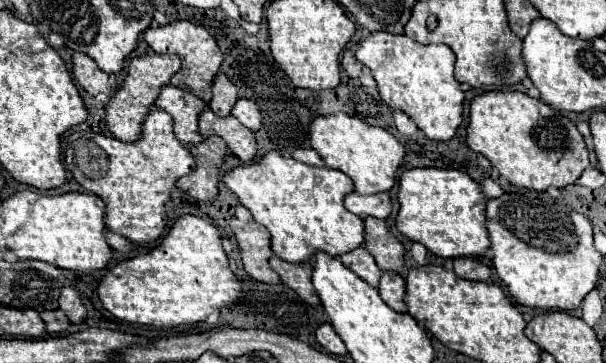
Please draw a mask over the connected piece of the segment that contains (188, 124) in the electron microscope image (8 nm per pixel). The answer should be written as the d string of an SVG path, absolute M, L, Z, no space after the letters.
M166 86L160 92L156 106L174 118L174 134L184 146L196 146L198 142L204 142L204 138L198 134L198 116L208 104L202 98L190 94L188 90Z

